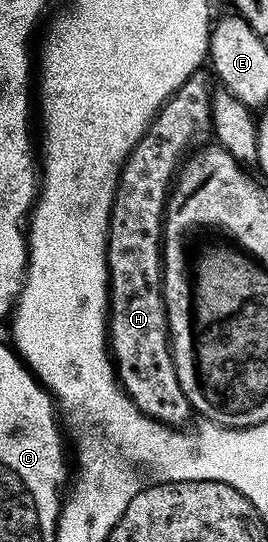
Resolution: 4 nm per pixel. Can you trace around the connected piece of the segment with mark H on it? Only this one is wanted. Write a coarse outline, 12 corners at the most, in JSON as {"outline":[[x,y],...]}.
{"outline":[[201,70],[121,169],[108,221],[108,342],[144,413],[194,409],[168,339],[164,210],[213,135]]}

